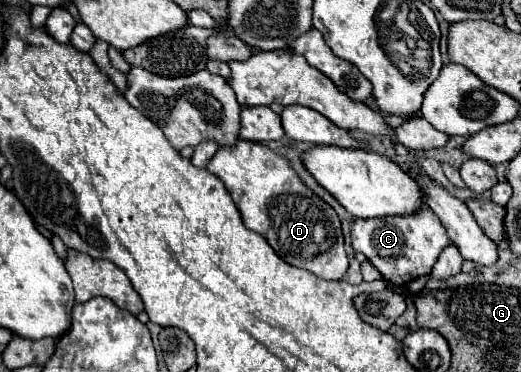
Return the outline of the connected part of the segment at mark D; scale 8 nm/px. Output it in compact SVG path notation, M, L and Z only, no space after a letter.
M240 139L236 143L236 147L218 149L218 153L210 159L206 169L210 173L214 173L224 183L224 187L228 189L232 201L240 209L244 225L248 229L260 233L270 243L270 247L286 263L290 263L294 267L308 269L316 277L328 279L328 281L330 279L338 281L338 279L342 279L346 275L346 271L348 271L348 255L344 251L344 235L342 235L342 223L340 223L338 213L302 183L302 179L290 167L290 163L288 163L288 159L284 155L274 153L272 149L268 149L262 143L250 143L250 141Z

